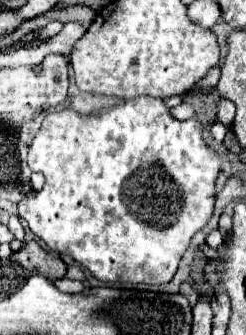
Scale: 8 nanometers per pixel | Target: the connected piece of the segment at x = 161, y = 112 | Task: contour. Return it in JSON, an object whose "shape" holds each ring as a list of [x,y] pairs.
{"shape":[[[137,97],[129,101],[121,101],[117,105],[105,107],[97,113],[81,115],[73,109],[63,109],[49,113],[43,119],[39,133],[35,135],[33,143],[29,145],[29,167],[31,171],[39,171],[45,175],[45,187],[31,199],[19,203],[19,217],[27,221],[29,229],[47,243],[49,249],[73,257],[79,265],[89,269],[93,277],[101,281],[119,281],[119,283],[167,283],[173,279],[183,253],[189,249],[193,235],[207,225],[213,215],[215,205],[215,181],[221,173],[221,157],[215,153],[203,137],[203,123],[199,119],[179,121],[171,115],[171,109],[165,105],[163,99],[157,97]]]}

